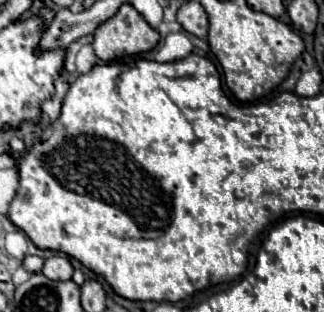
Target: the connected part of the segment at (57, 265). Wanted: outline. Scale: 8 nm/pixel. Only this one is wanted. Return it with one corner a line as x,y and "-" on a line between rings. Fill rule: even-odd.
50,257
50,259
46,259
42,273
52,281
68,281
68,279
72,279
74,269
72,269
68,257

